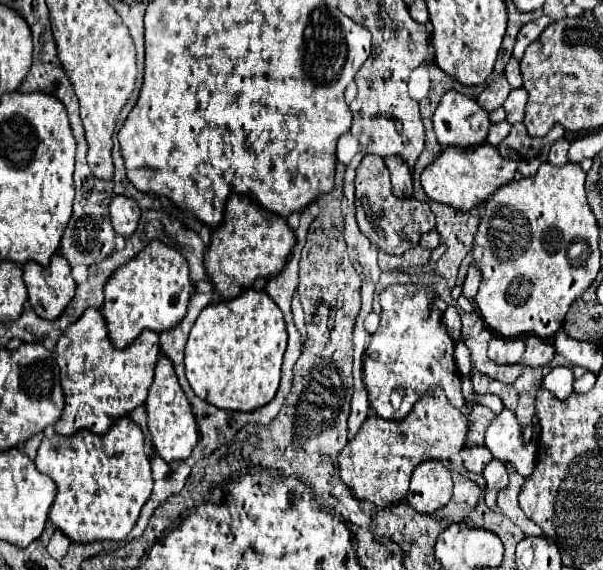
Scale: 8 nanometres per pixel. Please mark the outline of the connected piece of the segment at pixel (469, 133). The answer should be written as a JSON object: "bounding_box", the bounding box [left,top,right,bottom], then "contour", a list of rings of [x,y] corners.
{"bounding_box":[434,90,488,146],"contour":[[[448,90],[434,112],[434,132],[442,146],[480,146],[486,142],[488,126],[488,112],[456,90]]]}

